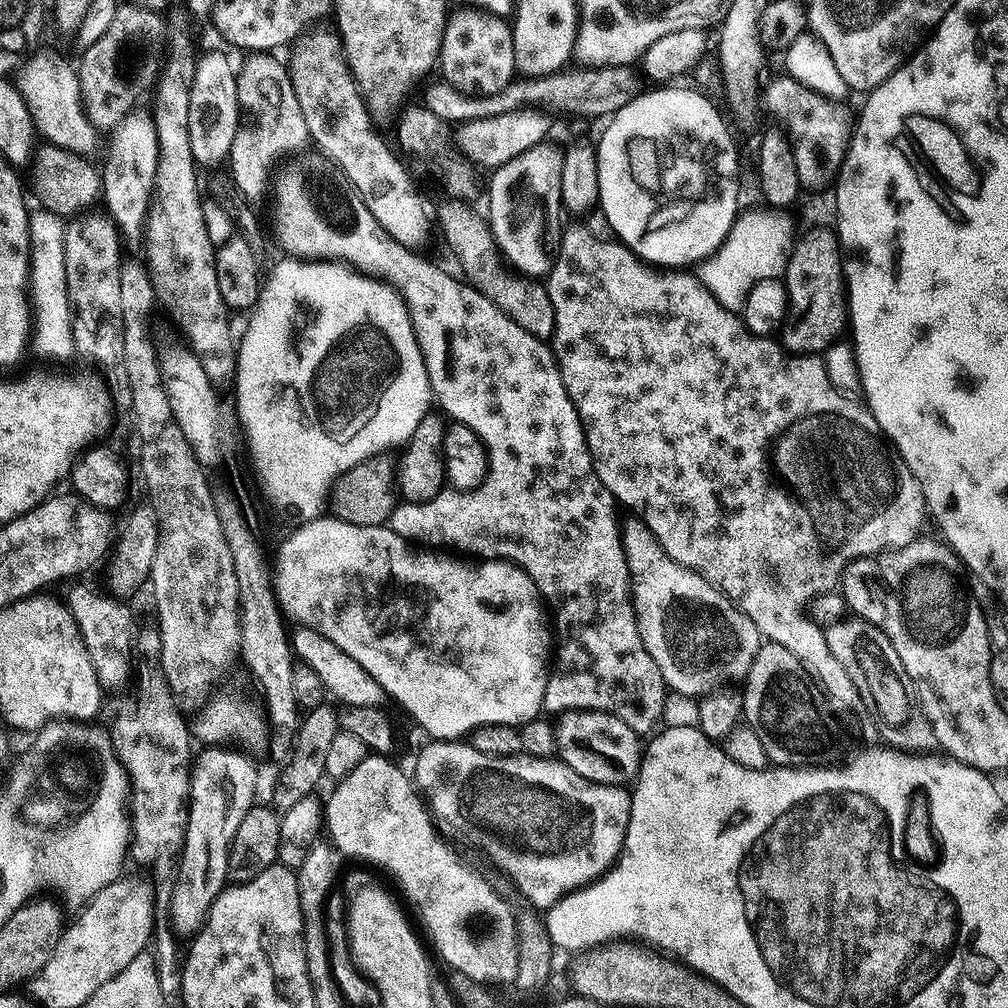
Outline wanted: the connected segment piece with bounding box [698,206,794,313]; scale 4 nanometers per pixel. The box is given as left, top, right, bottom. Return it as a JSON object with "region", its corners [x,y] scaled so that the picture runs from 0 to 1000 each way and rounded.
{"region":[[[754,204],[742,207],[746,214],[741,214],[735,209],[713,246],[692,262],[692,277],[702,285],[704,292],[714,303],[728,311],[733,311],[737,307],[744,288],[752,280],[777,275],[784,247],[788,242],[786,226],[778,212],[771,212]]]}

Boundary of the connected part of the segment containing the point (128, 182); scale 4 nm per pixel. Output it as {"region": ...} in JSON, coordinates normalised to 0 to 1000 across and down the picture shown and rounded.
{"region":[[[127,115],[122,118],[121,124],[114,124],[109,131],[109,159],[105,169],[101,173],[101,194],[107,200],[107,212],[115,221],[118,229],[122,232],[129,232],[135,235],[140,231],[145,218],[144,204],[152,193],[155,179],[155,163],[158,155],[158,147],[155,137],[155,123],[150,116],[143,115],[137,123],[136,119]]]}

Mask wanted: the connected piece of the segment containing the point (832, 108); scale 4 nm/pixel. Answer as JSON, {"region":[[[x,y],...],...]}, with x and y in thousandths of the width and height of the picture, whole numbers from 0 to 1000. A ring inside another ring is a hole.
{"region":[[[775,73],[770,83],[759,86],[758,101],[764,108],[772,113],[786,114],[790,118],[790,135],[788,134],[787,151],[789,153],[789,167],[794,166],[794,159],[821,159],[821,155],[838,155],[841,142],[844,139],[845,120],[847,111],[837,105],[838,102],[814,97],[813,94],[804,93],[803,89],[783,73]]]}

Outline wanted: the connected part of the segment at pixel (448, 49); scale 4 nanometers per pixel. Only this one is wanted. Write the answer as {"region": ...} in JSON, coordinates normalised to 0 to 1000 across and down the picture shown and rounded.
{"region":[[[459,12],[452,17],[452,20],[443,22],[435,57],[435,67],[440,70],[439,78],[456,92],[466,96],[492,94],[500,86],[507,84],[510,79],[508,75],[510,76],[512,71],[508,27],[509,25],[503,19],[495,21],[491,19],[491,16],[473,12]]]}

